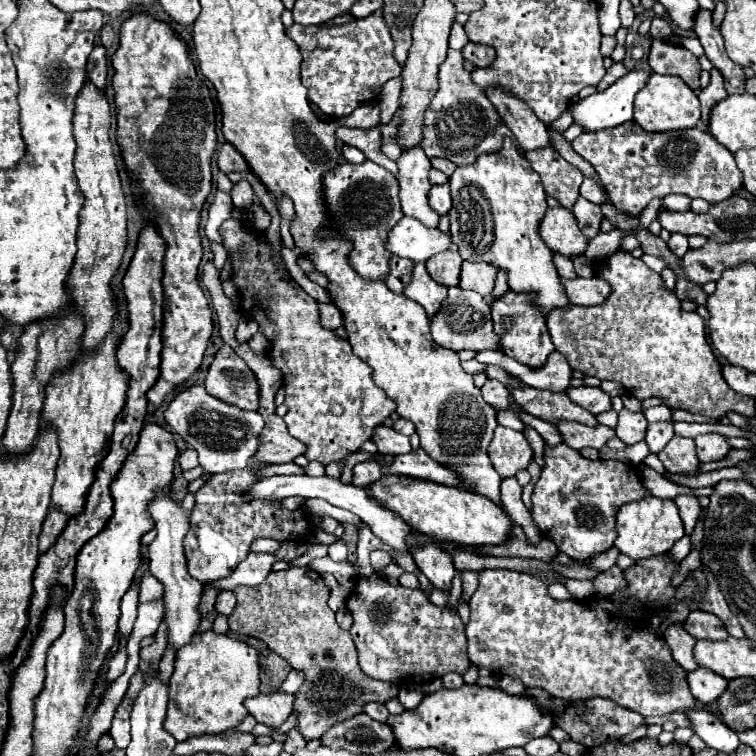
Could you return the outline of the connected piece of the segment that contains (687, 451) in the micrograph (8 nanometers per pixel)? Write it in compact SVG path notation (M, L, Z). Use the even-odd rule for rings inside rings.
M674 435L674 439L660 451L658 459L666 467L668 473L678 473L678 475L698 475L700 461L696 457L696 445L694 439L684 439Z

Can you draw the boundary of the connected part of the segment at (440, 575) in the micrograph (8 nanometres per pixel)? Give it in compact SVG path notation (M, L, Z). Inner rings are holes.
M426 543L424 547L412 549L412 557L418 569L428 577L428 581L442 591L450 591L454 579L452 557L436 543Z

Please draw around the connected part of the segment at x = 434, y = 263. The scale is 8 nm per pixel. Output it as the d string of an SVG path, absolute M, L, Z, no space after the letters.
M444 251L426 261L426 269L432 279L442 283L444 287L456 287L460 283L460 265L462 257L458 255L458 251Z

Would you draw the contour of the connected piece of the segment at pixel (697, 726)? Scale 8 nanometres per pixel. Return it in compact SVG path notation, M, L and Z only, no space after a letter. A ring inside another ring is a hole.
M692 709L692 711L686 711L686 717L694 729L694 733L704 739L704 743L716 751L722 751L726 755L732 755L738 745L740 745L740 739L738 735L728 729L712 711L708 709Z

